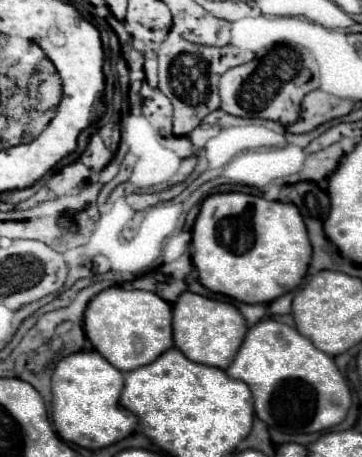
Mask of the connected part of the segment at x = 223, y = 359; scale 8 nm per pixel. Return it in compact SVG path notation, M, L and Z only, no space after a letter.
M183 292L177 302L173 304L173 342L175 348L181 350L189 360L205 366L215 366L225 370L235 352L239 350L239 344L243 342L243 336L247 332L247 324L243 316L237 312L235 306L219 300L211 300L193 292Z

